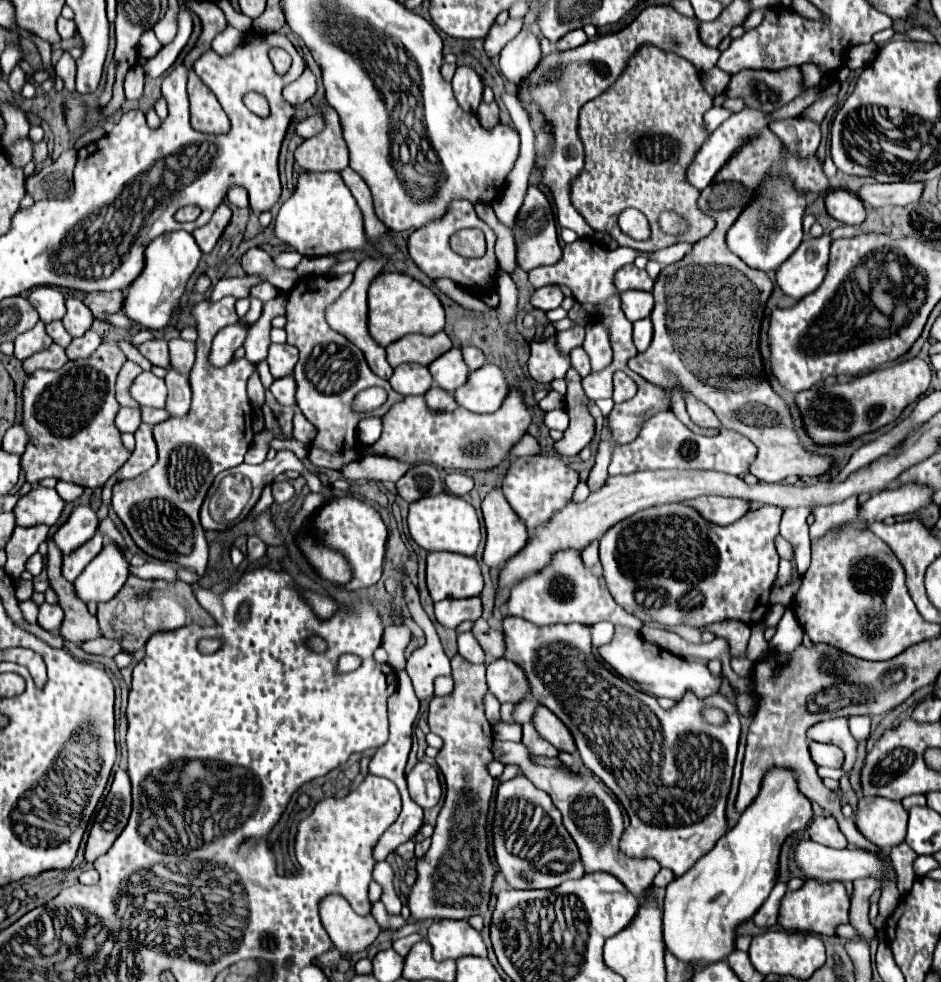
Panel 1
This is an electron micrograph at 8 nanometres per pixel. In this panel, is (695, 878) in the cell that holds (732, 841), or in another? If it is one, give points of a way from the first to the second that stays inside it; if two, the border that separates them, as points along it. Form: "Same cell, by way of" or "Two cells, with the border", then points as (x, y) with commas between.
Same cell, by way of (742, 873), (730, 880)

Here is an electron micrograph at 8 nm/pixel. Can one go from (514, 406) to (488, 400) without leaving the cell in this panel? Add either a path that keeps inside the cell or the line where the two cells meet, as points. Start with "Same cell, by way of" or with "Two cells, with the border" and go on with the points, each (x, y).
Two cells, with the border (458, 406), (476, 413), (496, 412), (504, 404), (511, 387)

